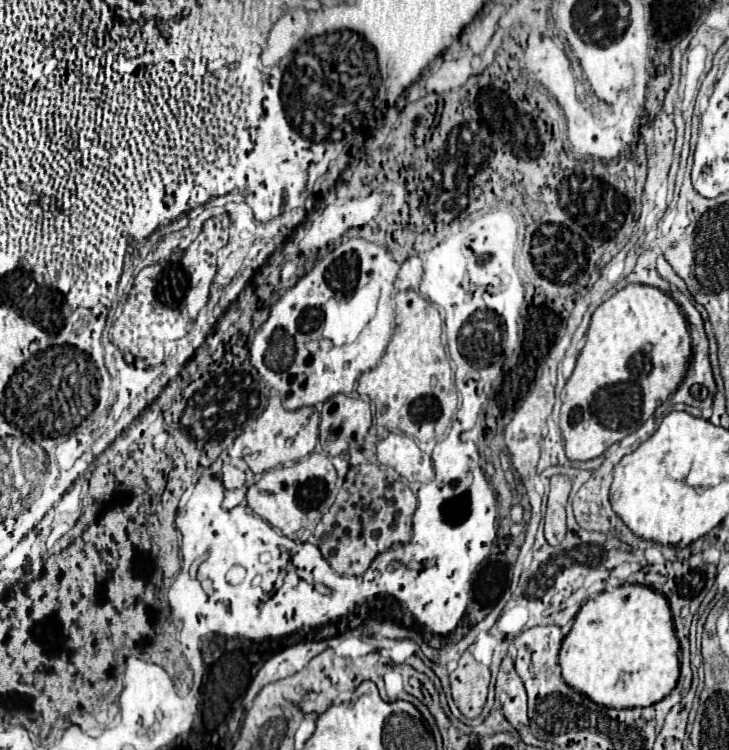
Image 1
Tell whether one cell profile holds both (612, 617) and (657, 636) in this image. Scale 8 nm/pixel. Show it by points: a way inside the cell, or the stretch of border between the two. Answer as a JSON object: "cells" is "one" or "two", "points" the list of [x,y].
{"cells":"one","points":[[633,630]]}

